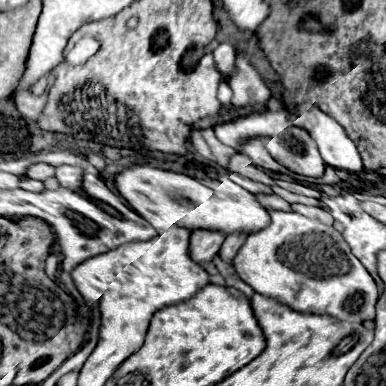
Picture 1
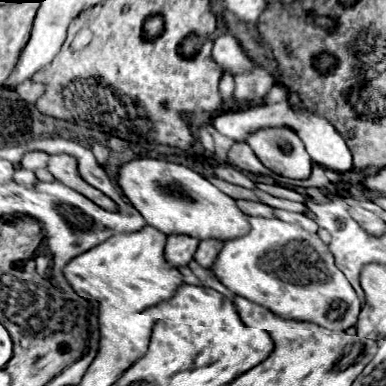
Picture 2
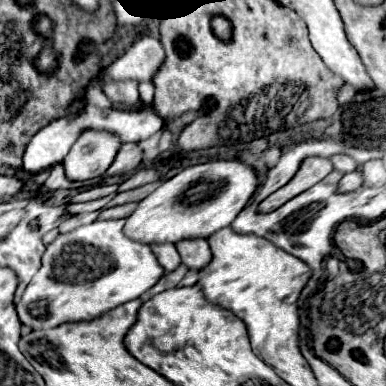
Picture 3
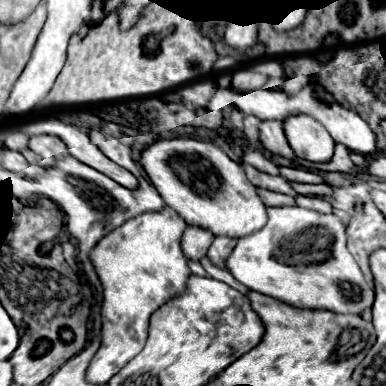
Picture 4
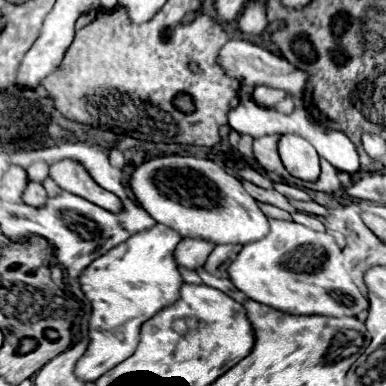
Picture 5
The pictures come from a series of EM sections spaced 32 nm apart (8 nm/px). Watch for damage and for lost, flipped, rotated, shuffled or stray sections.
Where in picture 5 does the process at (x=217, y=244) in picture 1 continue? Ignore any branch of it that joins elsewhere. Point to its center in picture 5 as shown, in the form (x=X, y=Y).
(x=192, y=254)

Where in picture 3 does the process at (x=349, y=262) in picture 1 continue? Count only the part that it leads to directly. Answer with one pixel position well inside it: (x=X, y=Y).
(x=84, y=273)

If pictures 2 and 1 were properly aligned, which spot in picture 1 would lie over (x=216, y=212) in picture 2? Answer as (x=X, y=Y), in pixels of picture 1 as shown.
(x=240, y=207)

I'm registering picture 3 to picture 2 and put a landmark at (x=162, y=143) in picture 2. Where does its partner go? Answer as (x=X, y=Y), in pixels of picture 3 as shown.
(x=212, y=145)

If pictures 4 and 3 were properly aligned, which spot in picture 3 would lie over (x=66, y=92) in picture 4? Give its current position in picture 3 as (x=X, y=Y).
(x=310, y=69)

